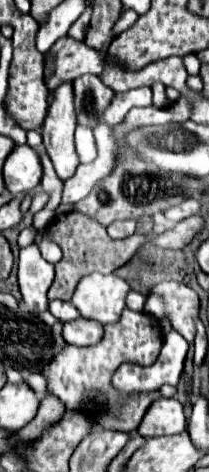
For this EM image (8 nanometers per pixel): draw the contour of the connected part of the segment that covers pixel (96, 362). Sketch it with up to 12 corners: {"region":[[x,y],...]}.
{"region":[[125,309],[91,347],[65,345],[47,393],[103,429],[131,433],[161,391],[119,393],[124,362],[151,365],[159,321]]}

